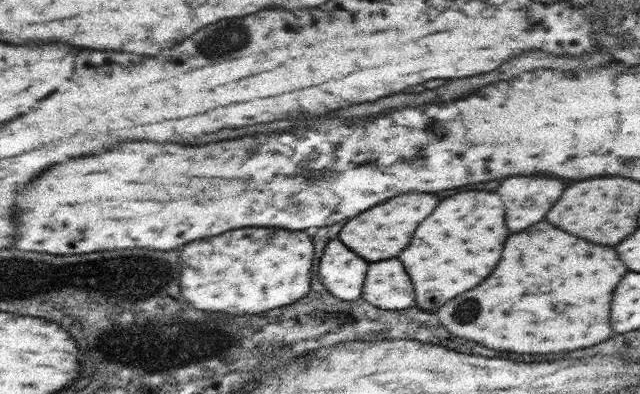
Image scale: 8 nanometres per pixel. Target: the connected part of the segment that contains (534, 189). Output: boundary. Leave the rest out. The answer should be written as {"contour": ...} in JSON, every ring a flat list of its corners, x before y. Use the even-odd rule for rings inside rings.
{"contour":[[508,177,498,187,506,207,506,225,510,233,522,231,546,217,550,207,564,193,564,183,544,177]]}

